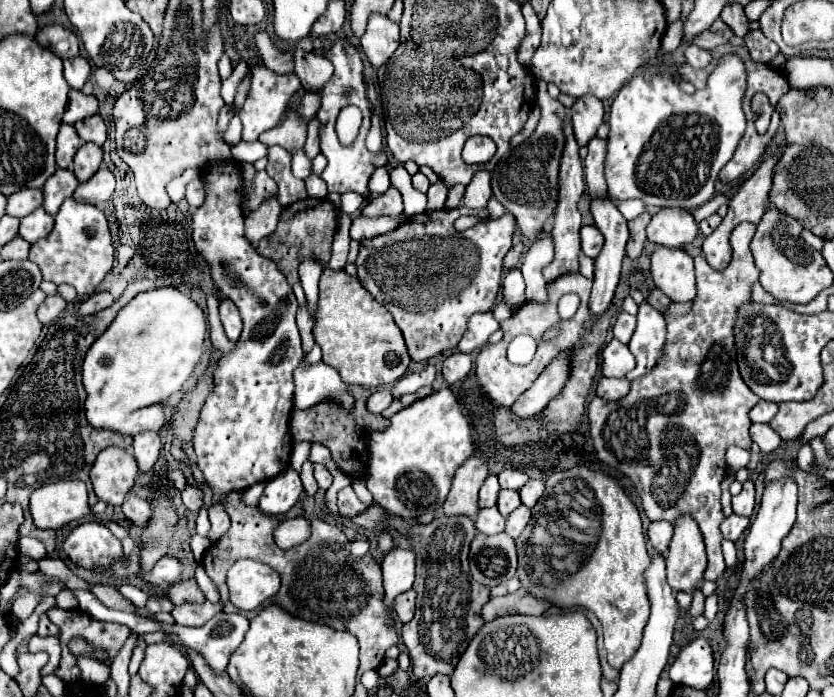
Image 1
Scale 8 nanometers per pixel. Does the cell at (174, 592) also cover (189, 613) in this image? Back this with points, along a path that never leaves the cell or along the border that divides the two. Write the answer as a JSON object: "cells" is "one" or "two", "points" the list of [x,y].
{"cells":"two","points":[[176,606],[184,605],[185,603],[201,604],[206,601]]}

